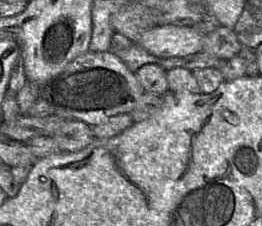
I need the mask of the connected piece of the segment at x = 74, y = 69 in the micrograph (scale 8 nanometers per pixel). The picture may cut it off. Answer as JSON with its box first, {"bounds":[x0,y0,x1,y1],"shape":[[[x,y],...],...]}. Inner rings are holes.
{"bounds":[36,50,144,126],"shape":[[[88,50],[68,63],[56,77],[40,85],[36,100],[47,103],[49,115],[79,120],[91,126],[112,116],[130,113],[144,92],[135,72],[112,51]]]}

